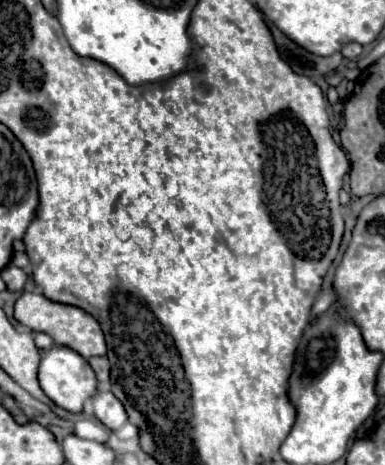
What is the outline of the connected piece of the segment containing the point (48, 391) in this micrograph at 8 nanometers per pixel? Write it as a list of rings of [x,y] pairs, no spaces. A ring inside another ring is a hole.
[[[53,345],[51,349],[47,349],[43,353],[43,359],[41,359],[41,367],[39,367],[39,383],[45,391],[45,395],[57,403],[59,407],[71,411],[71,413],[79,413],[83,411],[83,403],[95,395],[97,391],[97,377],[91,369],[91,365],[73,349],[69,347],[63,347],[63,345]]]

